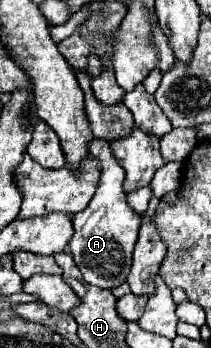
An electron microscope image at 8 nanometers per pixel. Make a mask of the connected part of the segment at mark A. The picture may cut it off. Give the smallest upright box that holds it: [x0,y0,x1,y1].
[69,139,141,289]

